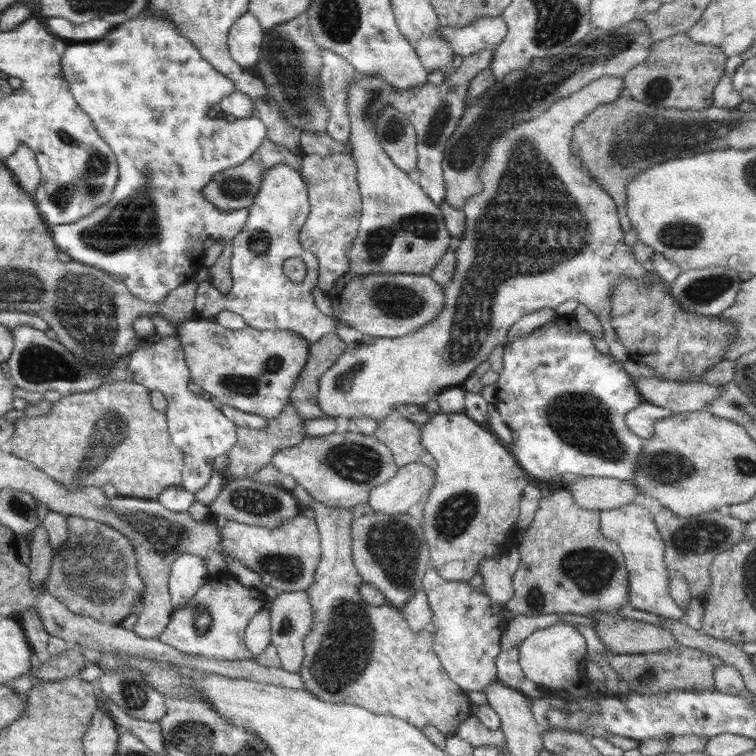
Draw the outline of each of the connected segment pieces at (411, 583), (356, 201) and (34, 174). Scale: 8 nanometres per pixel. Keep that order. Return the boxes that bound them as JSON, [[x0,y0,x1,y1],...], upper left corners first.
[[350,513,430,608],[299,153,360,293],[5,143,41,196]]

